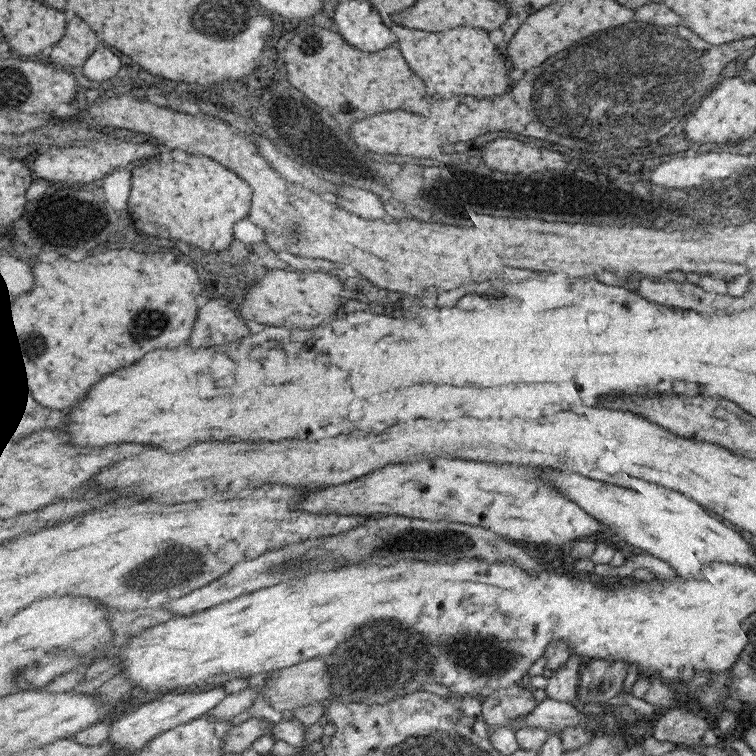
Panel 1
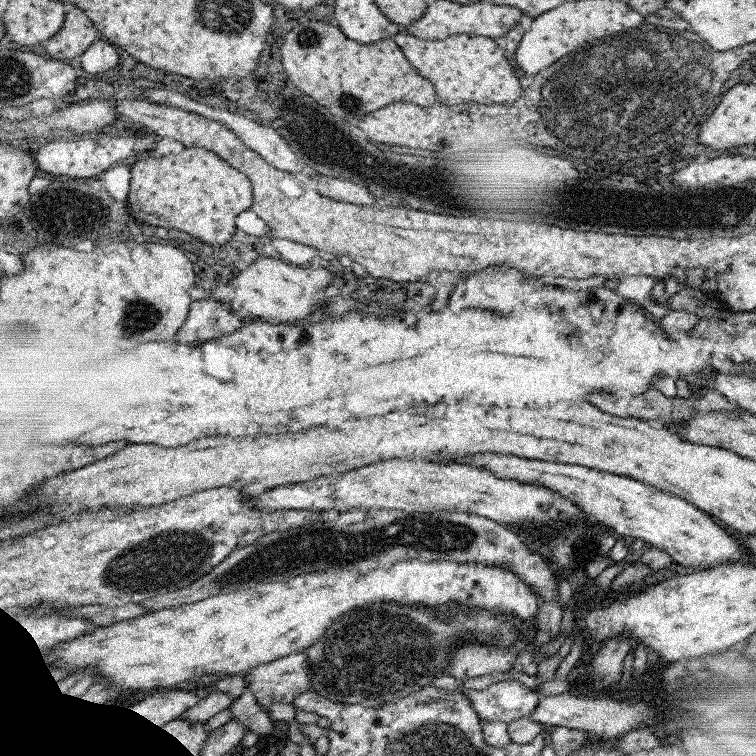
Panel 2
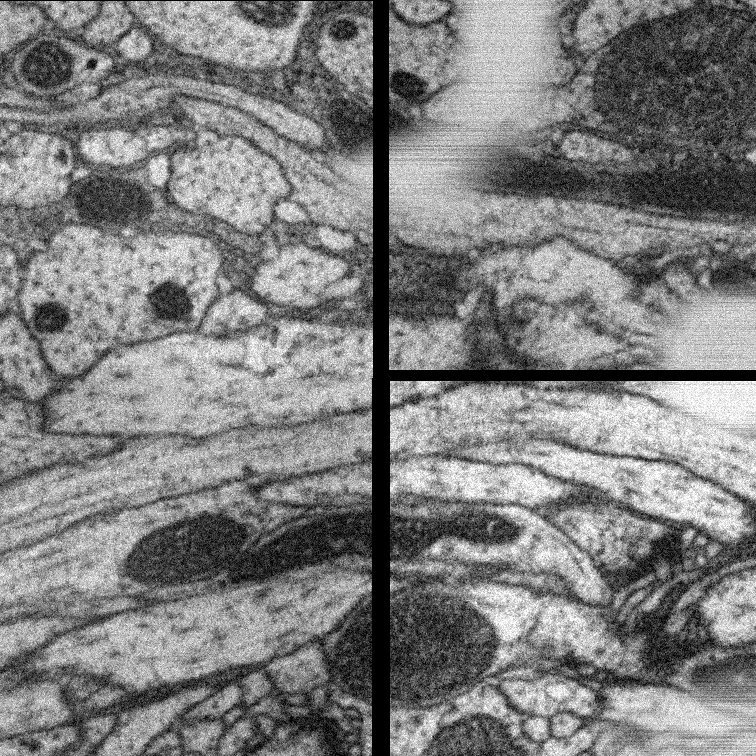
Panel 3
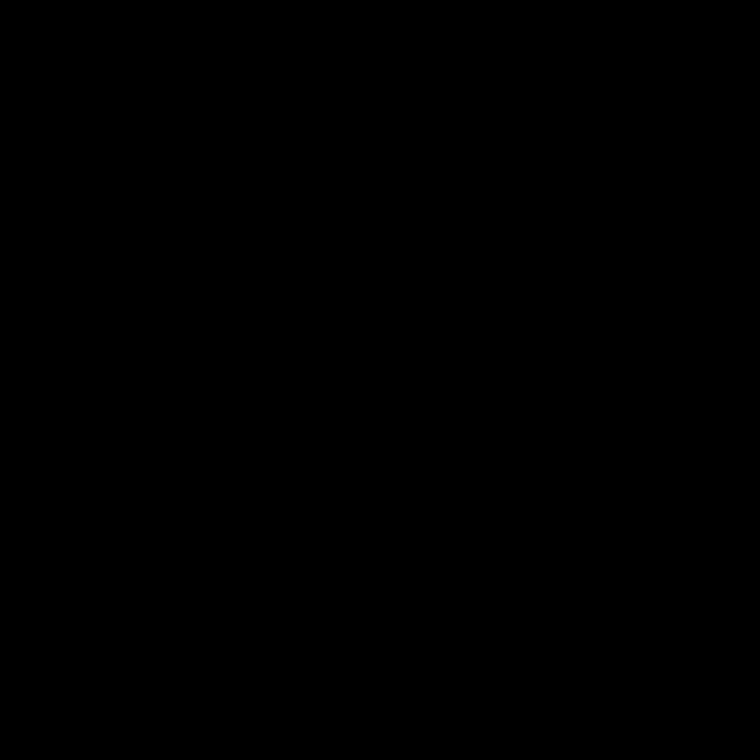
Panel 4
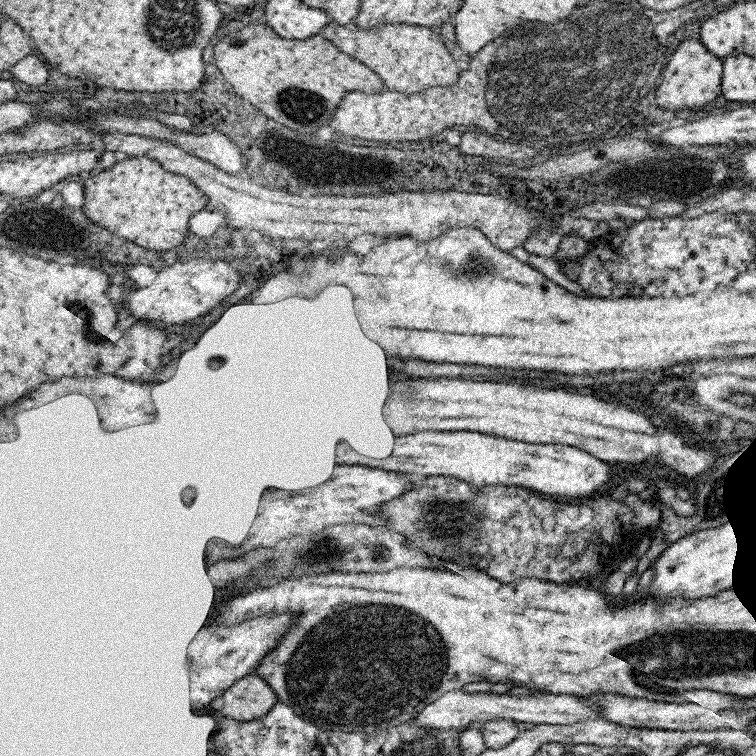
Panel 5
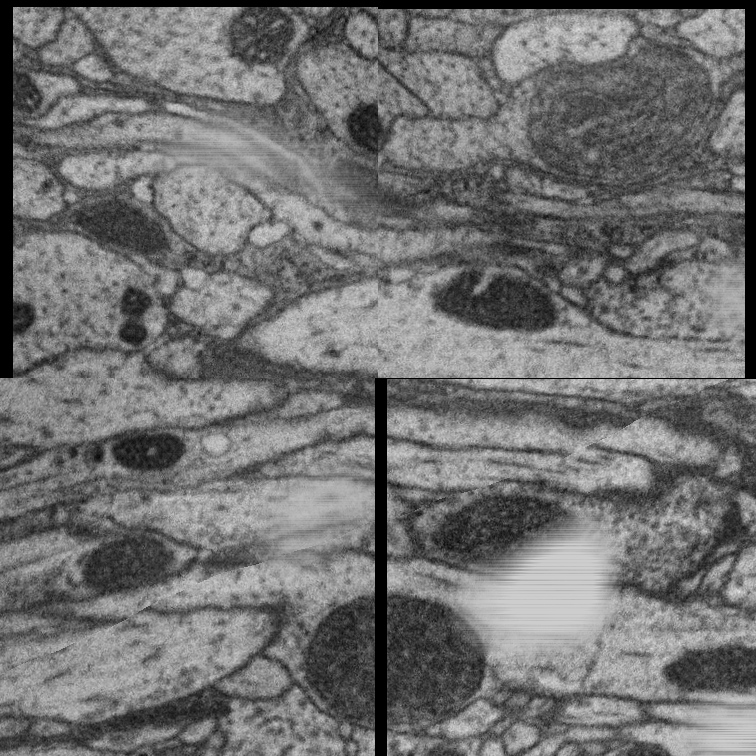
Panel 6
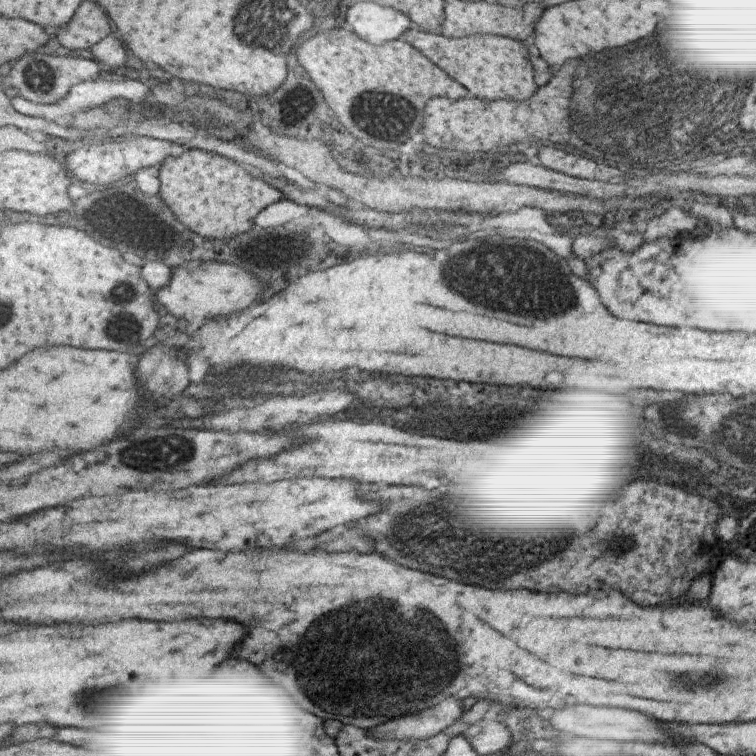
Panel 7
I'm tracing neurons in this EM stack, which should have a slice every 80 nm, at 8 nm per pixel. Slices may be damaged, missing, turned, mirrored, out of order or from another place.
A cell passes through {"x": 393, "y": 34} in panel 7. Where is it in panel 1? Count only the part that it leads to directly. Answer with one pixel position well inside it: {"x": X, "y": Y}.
{"x": 358, "y": 21}

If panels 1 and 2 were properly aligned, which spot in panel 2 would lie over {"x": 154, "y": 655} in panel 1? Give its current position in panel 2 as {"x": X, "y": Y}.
{"x": 150, "y": 647}

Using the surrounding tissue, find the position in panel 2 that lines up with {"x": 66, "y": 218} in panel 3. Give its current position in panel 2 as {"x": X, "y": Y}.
{"x": 33, "y": 230}

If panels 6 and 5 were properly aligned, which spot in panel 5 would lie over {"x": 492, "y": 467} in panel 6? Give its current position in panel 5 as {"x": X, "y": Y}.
{"x": 448, "y": 449}

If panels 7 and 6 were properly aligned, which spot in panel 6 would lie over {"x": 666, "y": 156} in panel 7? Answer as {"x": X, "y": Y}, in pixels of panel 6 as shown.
{"x": 646, "y": 175}

